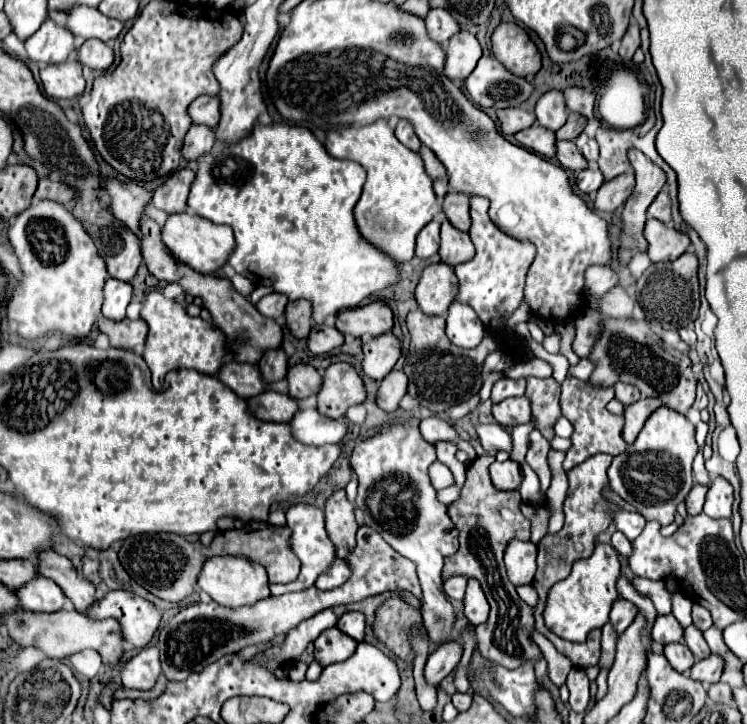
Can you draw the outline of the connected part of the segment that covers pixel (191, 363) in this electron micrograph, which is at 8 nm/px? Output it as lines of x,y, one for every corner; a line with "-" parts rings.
152,290
146,296
142,308
142,320
150,328
142,358
146,360
152,372
152,386
156,390
162,388
164,376
176,368
190,368
202,374
218,374
222,358
226,356
226,336
216,324
204,322
202,318
190,318
176,300
168,300
158,290

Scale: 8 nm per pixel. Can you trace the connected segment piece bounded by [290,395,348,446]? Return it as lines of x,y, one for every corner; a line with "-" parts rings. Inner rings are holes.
316,396
299,401
300,412
296,412
294,422
290,422
294,438
304,444
330,444
342,442
348,432
348,424
344,420
330,420
317,410

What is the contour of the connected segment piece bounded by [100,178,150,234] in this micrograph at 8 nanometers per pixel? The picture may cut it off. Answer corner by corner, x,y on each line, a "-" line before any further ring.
100,178
100,186
110,196
108,208
114,218
138,234
138,220
150,202
150,194
132,180
122,184
118,178

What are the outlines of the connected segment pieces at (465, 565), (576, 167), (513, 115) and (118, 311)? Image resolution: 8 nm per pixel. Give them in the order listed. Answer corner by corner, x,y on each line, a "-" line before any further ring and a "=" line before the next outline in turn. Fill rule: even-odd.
490,454
478,456
470,462
466,470
466,482
462,486
460,498
448,506
448,516
458,528
460,548
454,556
446,558
444,578
450,574
466,574
476,578
482,584
486,600
490,604
490,616
484,624
476,626
476,640
480,654
504,668
518,668
524,662
536,664
542,658
540,648
532,640
534,630
534,608
528,606
516,594
516,586
508,580
502,554
508,540
528,540
530,538
530,522
520,512
520,494
518,492
500,492
492,486
488,476
488,466
496,458
=
558,140
558,142
556,142
556,158
558,158
558,162
562,164
562,168
566,168
566,170
580,172
582,168
588,166
586,158
580,156
580,150
578,150
576,144
570,142
570,140
562,140
562,142
=
506,108
502,112
496,112
498,122
500,122
500,132
504,136
516,134
536,122
536,116
532,112
526,112
522,108
=
114,278
106,280
104,286
104,304
102,314
110,320
124,320
126,318
126,306
132,300
132,284
130,282
118,282

